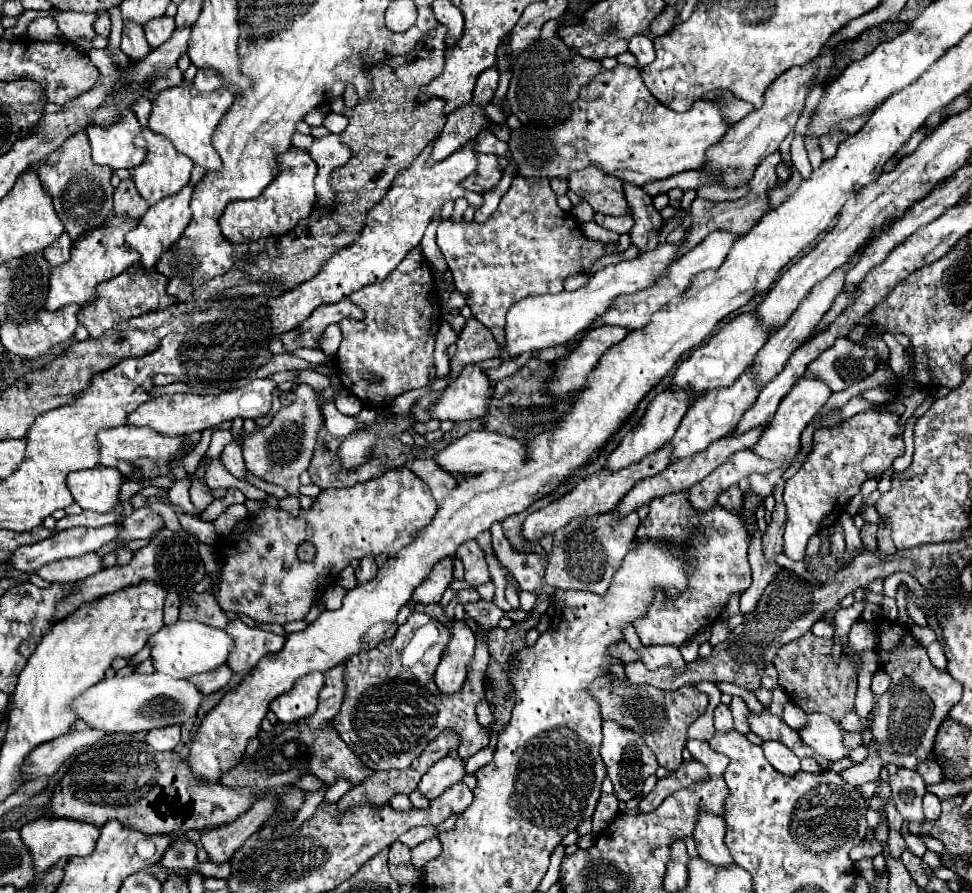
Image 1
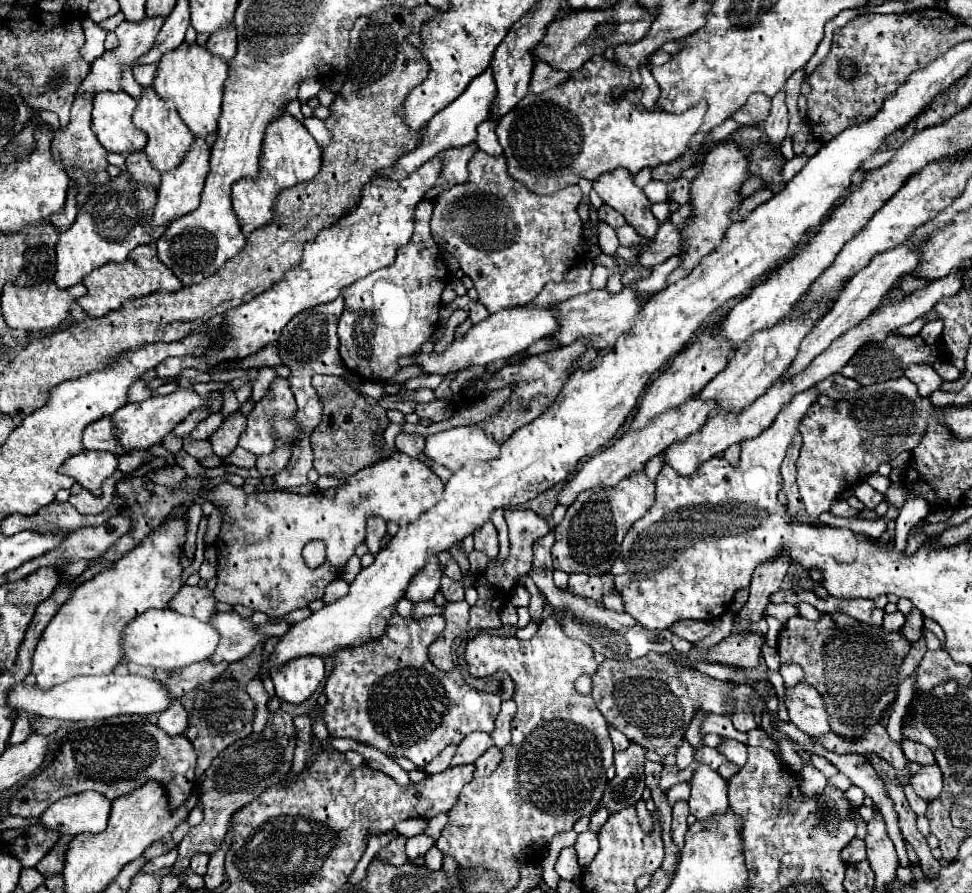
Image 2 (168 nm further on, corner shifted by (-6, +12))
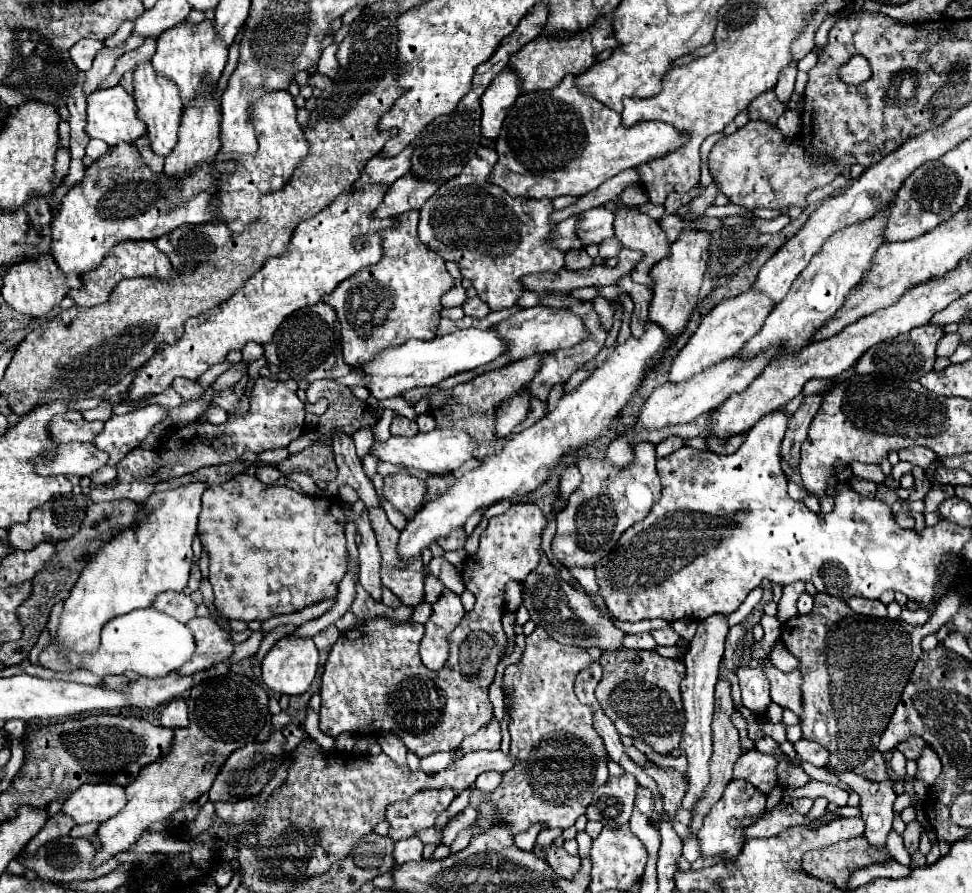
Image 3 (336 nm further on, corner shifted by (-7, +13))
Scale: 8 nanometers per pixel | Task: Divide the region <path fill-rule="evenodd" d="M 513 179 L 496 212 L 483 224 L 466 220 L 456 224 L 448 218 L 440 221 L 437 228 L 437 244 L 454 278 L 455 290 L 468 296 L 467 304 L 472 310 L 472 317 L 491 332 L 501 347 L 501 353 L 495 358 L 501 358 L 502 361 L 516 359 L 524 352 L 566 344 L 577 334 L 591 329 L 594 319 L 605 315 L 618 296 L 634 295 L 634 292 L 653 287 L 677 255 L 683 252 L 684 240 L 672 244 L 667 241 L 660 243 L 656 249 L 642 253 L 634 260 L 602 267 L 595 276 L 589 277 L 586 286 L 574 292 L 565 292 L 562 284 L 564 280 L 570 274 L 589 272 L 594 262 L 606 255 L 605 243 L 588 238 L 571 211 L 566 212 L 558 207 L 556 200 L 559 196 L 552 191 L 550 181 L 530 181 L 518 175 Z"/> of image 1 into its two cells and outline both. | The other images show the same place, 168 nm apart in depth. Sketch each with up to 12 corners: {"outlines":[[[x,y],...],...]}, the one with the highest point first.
{"outlines":[[[516,175],[437,244],[472,317],[505,343],[516,302],[606,255],[550,181]],[[666,241],[506,314],[502,361],[566,344],[682,254]]]}

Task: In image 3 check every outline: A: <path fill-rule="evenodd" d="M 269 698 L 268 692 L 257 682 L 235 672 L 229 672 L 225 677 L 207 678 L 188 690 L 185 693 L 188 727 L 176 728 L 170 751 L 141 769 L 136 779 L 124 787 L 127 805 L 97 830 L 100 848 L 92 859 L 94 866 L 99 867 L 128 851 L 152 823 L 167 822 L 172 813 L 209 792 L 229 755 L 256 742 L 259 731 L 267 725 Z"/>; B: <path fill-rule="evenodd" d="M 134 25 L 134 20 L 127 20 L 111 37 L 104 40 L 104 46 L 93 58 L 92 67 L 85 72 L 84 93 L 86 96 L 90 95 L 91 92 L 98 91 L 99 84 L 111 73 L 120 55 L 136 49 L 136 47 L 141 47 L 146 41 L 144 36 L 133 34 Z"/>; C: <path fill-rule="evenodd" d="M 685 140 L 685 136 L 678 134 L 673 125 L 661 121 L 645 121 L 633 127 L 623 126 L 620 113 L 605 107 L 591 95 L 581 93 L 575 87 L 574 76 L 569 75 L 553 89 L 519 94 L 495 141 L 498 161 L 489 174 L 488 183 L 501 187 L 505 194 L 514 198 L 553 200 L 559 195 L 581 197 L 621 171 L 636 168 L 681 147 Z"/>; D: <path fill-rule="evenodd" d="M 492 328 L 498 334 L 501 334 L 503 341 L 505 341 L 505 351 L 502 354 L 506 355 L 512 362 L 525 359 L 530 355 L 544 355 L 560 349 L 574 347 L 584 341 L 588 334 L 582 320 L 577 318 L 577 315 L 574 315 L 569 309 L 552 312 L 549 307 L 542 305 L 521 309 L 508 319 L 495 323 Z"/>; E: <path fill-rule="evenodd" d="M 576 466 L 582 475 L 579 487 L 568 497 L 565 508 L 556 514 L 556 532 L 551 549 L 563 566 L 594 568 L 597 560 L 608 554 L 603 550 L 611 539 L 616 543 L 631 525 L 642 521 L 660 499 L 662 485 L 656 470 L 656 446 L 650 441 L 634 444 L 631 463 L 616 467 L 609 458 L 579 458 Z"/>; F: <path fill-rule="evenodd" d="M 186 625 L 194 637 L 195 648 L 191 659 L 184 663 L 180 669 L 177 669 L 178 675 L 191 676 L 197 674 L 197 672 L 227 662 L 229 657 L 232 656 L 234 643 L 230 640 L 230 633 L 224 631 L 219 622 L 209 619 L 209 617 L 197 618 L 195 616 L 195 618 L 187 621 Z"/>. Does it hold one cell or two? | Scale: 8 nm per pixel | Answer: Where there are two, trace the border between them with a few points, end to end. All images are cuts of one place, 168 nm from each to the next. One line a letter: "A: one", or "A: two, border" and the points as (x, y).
A: one
B: two, border (132, 34), (124, 41), (112, 47), (104, 46)
C: one
D: one
E: one
F: one

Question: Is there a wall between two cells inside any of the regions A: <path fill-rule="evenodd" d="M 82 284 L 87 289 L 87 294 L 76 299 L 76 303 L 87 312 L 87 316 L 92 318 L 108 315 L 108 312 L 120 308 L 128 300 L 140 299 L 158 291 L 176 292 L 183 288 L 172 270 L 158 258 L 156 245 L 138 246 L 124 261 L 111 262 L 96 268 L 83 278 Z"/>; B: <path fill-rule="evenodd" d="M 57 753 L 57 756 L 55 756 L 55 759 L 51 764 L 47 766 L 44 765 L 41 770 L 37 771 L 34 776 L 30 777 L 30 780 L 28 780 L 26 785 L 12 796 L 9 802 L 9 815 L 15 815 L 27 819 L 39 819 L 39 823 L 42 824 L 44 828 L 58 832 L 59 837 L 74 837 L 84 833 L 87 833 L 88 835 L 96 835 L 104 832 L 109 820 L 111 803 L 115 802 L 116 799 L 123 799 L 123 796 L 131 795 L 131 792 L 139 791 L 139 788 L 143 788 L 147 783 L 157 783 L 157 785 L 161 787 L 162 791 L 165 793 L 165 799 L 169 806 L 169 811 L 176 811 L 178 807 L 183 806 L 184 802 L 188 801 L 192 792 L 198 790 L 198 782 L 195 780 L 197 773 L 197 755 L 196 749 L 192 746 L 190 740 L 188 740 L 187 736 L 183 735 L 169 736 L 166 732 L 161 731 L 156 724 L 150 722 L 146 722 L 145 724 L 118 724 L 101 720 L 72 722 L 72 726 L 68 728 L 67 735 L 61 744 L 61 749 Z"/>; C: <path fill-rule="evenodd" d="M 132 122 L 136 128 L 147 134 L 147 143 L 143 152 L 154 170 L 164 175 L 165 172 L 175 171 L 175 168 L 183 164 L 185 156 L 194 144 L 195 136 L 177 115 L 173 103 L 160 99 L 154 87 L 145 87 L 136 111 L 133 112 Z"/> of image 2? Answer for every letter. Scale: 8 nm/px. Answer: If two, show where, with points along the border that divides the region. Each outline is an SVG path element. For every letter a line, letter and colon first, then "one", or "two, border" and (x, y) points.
A: one
B: two, border (110, 803), (97, 791), (87, 790), (58, 799), (39, 818)
C: one

